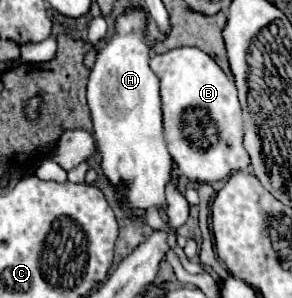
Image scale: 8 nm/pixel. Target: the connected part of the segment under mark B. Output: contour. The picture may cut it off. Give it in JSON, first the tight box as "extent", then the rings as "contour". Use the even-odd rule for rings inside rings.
{"extent":[150,47,250,183],"contour":[[[178,47],[158,53],[150,67],[160,79],[164,137],[178,171],[190,181],[216,183],[250,165],[244,149],[244,119],[236,85],[216,65],[216,61],[196,47]],[[212,135],[212,137],[208,137]]]}

